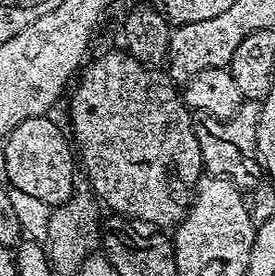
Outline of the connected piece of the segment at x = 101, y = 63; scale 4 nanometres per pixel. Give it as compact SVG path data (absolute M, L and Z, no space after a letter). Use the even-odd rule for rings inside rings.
M121 52L121 54L106 54L103 58L96 59L90 67L88 66L81 71L80 77L77 79L77 82L79 81L78 87L76 87L77 82L73 87L73 90L75 90L74 99L70 102L71 127L69 126L69 129L72 131L72 138L77 146L76 154L80 159L81 169L82 166L86 169L86 178L90 181L88 183L89 189L105 205L107 202L111 206L109 209L113 213L133 218L140 222L148 222L154 228L167 228L166 226L170 226L169 228L177 227L178 223L186 217L186 211L190 208L194 188L198 185L199 178L203 177L204 174L204 159L202 157L203 143L201 141L198 142L198 134L194 131L194 122L190 119L192 117L191 111L182 100L179 87L161 69L151 68L145 62L138 61L126 52Z

